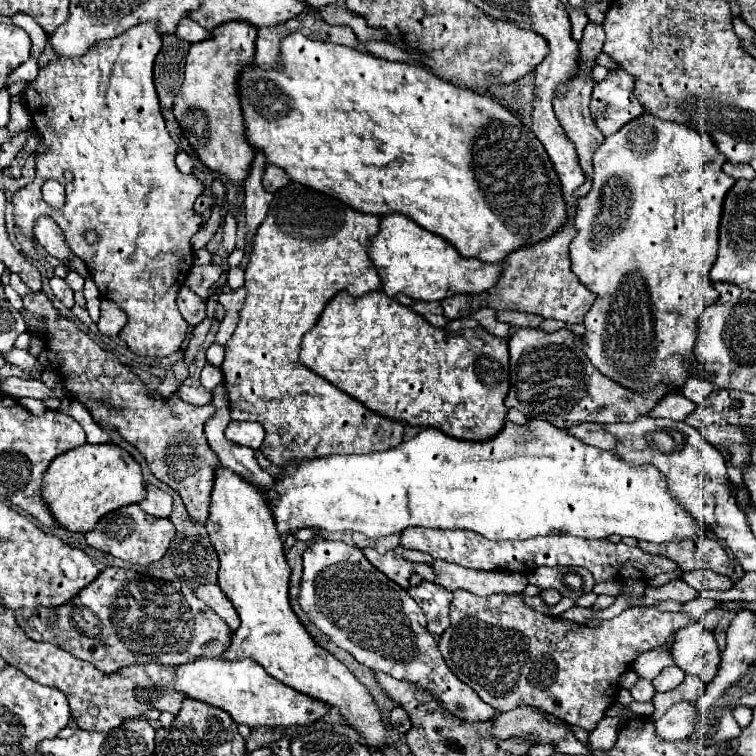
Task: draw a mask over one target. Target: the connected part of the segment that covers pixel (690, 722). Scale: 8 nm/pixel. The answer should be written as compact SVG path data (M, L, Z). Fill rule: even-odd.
M691 702L673 704L659 720L655 720L655 732L665 742L675 742L679 738L687 738L691 728L695 728L695 706Z

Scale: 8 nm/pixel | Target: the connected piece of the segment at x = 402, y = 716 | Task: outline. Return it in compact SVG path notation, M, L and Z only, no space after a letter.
M393 708L391 710L391 726L399 732L399 734L405 734L409 728L411 728L411 720L409 720L409 716L405 714L405 710L403 708Z

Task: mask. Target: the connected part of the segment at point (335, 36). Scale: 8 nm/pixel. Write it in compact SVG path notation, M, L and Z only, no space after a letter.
M331 26L329 42L345 44L345 46L351 46L351 48L357 48L359 46L359 42L355 40L355 34L351 32L351 28L341 28L341 26Z

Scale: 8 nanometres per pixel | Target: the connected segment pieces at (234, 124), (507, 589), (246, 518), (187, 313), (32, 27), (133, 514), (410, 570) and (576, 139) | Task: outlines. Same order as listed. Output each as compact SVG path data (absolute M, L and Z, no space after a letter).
M231 22L227 26L217 26L213 34L215 38L209 38L207 42L191 44L185 64L185 80L175 96L173 114L197 158L209 170L239 186L249 174L255 150L245 140L243 116L239 100L235 98L235 74L239 74L239 66L253 62L257 30L251 30L247 22Z
M435 560L431 568L437 574L435 584L451 592L463 588L477 596L491 596L501 592L519 594L527 586L527 576L519 572L481 572L481 570L449 564L443 560Z
M219 466L215 470L215 486L211 494L211 508L209 508L209 520L207 520L207 532L211 538L211 544L219 556L219 586L233 602L241 626L233 632L231 646L223 654L225 660L243 660L251 658L259 662L267 674L277 678L279 682L291 686L297 692L303 692L311 698L321 700L329 708L337 708L339 714L345 718L347 726L353 728L367 748L381 750L383 746L391 746L393 738L389 732L389 726L385 724L377 702L369 694L369 690L347 670L345 664L341 664L335 656L325 652L321 646L313 642L313 638L307 634L307 630L301 626L297 616L293 614L289 606L289 566L285 562L283 542L279 538L279 532L275 530L275 518L271 518L271 510L267 506L267 500L263 498L261 490L243 480L233 470Z
M183 286L179 290L179 296L177 296L177 306L179 306L179 312L181 316L191 324L199 324L203 318L205 318L205 302L187 286Z
M27 14L27 18L17 18L17 16L11 16L11 22L13 24L17 24L19 28L23 28L29 36L31 36L31 40L33 40L33 48L31 48L31 56L35 56L35 58L39 58L39 54L41 54L41 50L43 50L43 46L45 46L45 38L47 38L47 34L43 32L43 28Z
M129 504L105 514L97 522L97 526L85 534L85 540L95 550L107 552L115 558L121 558L133 564L151 564L167 552L173 536L175 536L175 526L169 518L155 518L151 514L145 514L139 508L139 504Z
M363 548L363 554L387 578L391 578L393 582L397 582L401 588L409 588L409 578L415 574L415 564L413 562L405 560L403 556L399 556L393 550L389 550L385 554L379 554L373 548Z
M579 68L579 74L571 82L567 82L567 86L563 86L563 94L559 94L559 98L555 98L555 104L553 104L559 124L563 126L567 138L575 144L575 150L577 150L577 156L579 156L579 166L581 166L585 178L593 178L591 156L601 146L601 142L605 140L605 136L599 134L595 124L591 122L591 114L589 114L589 100L591 100L593 86L595 86L595 82L589 78L589 74Z

